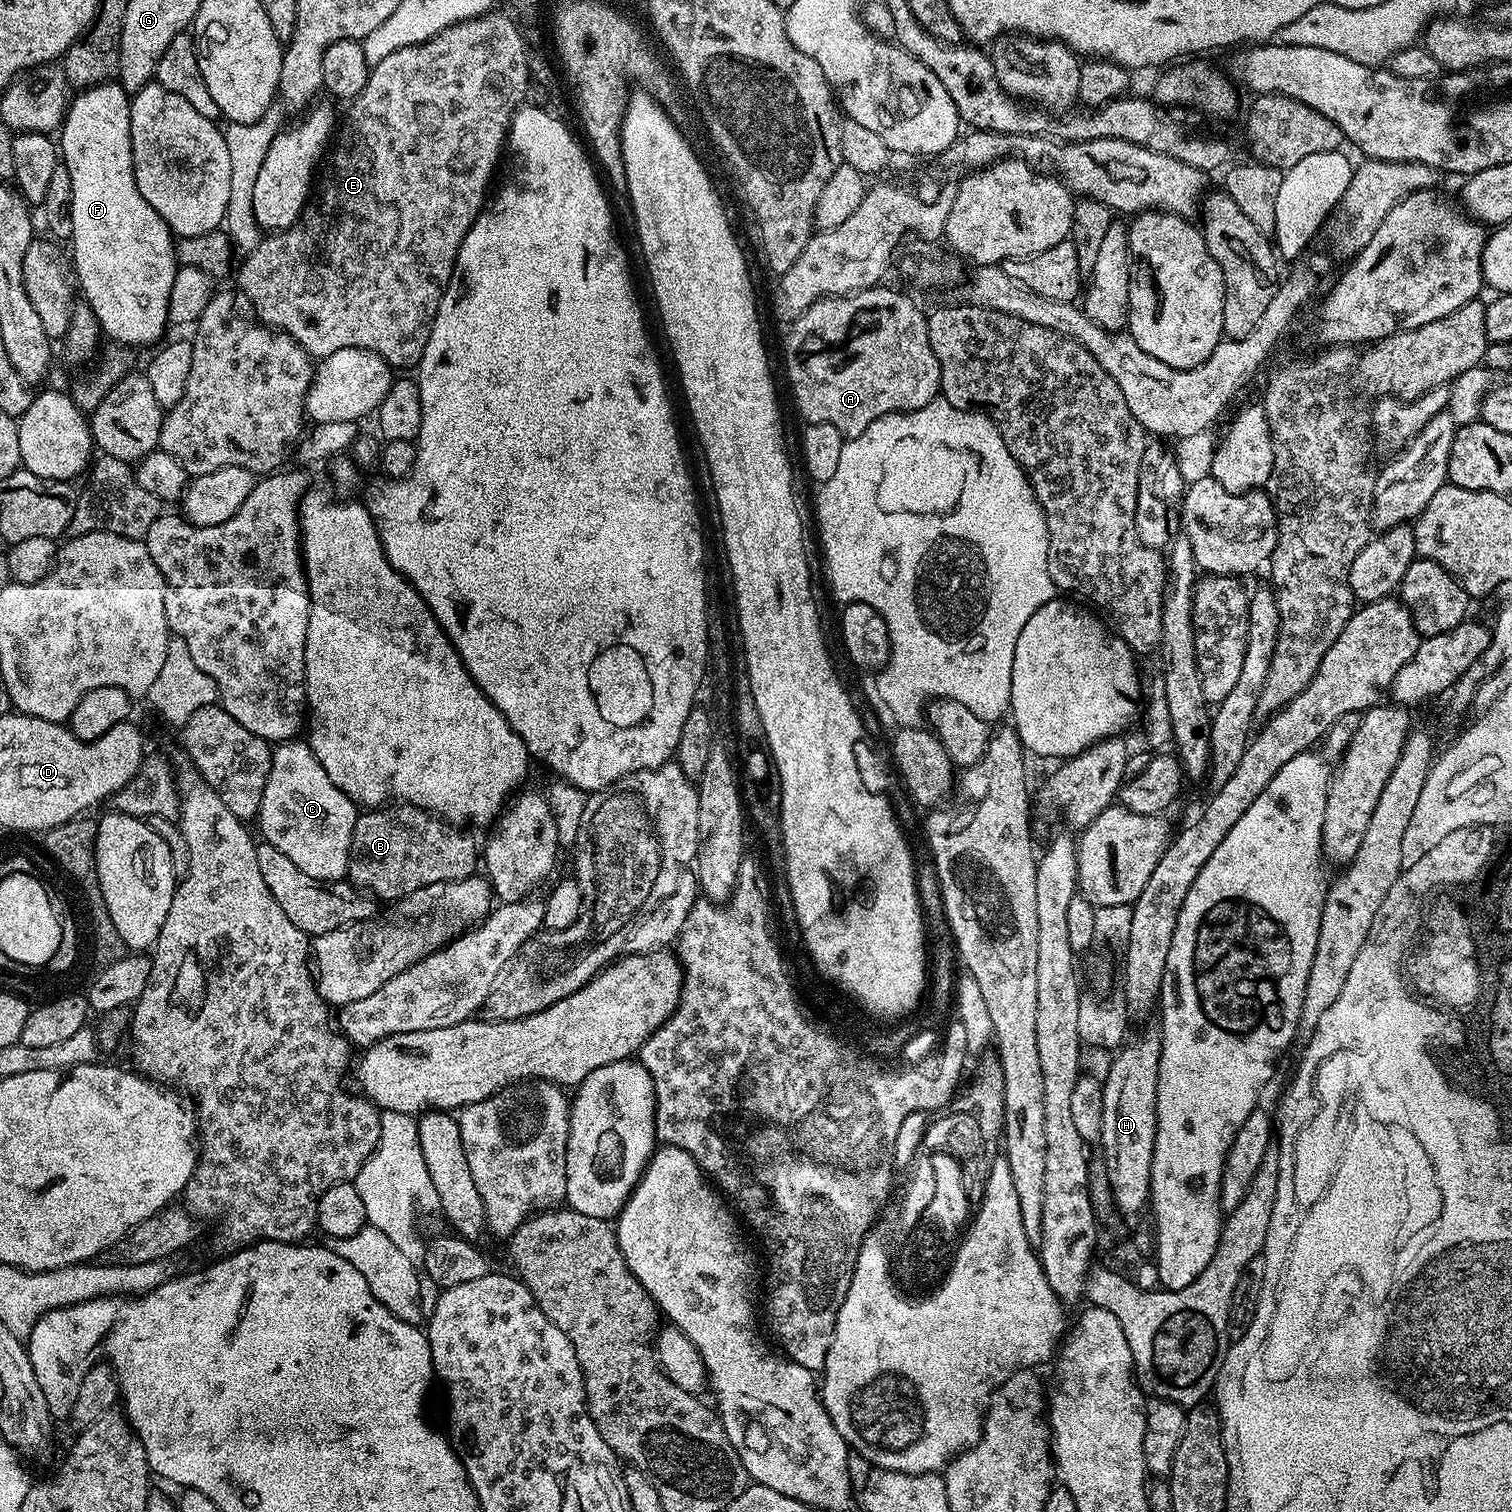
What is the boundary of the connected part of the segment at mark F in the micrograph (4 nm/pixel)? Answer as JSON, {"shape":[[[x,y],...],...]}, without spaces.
{"shape":[[[109,82],[107,84],[95,84],[93,88],[85,88],[79,94],[71,97],[68,105],[68,113],[64,115],[64,123],[60,125],[58,129],[58,152],[62,157],[62,163],[70,170],[70,183],[74,185],[74,198],[72,199],[72,239],[70,241],[70,247],[72,247],[72,256],[70,252],[70,260],[74,265],[74,280],[80,288],[84,291],[83,299],[86,301],[89,308],[92,309],[92,313],[96,316],[96,323],[100,325],[101,333],[109,341],[117,344],[123,344],[125,346],[137,346],[136,344],[152,344],[156,346],[165,339],[164,327],[169,327],[170,321],[168,318],[168,307],[170,306],[170,286],[174,286],[174,278],[176,277],[177,263],[176,263],[176,240],[174,239],[174,233],[166,226],[166,222],[162,218],[162,214],[158,214],[158,210],[154,210],[154,206],[150,206],[150,202],[146,202],[146,198],[142,198],[142,194],[138,190],[136,185],[136,179],[134,178],[134,170],[132,169],[132,143],[130,142],[130,96],[129,93],[124,91],[124,88],[119,82]]]}

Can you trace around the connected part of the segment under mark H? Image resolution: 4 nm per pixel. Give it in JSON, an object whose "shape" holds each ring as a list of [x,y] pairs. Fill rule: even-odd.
{"shape":[[[1152,1026],[1141,1036],[1132,1038],[1111,1057],[1109,1070],[1102,1080],[1104,1093],[1101,1136],[1098,1141],[1099,1147],[1104,1147],[1102,1161],[1108,1172],[1113,1202],[1125,1217],[1136,1216],[1143,1208],[1145,1211],[1150,1200],[1156,1138],[1158,1066],[1162,1054],[1159,1027]]]}

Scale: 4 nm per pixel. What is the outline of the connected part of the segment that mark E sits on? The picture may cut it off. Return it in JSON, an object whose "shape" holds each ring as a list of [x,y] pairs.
{"shape":[[[489,10],[483,16],[473,16],[470,20],[458,22],[426,42],[394,50],[394,54],[386,54],[382,62],[371,65],[362,94],[358,94],[355,100],[347,105],[348,113],[345,116],[343,113],[342,123],[334,140],[337,148],[331,149],[333,152],[332,161],[328,164],[328,177],[321,184],[319,181],[314,195],[304,205],[304,213],[296,223],[285,228],[283,232],[265,235],[258,248],[243,261],[244,265],[240,268],[240,292],[248,299],[249,306],[256,311],[255,319],[297,340],[309,356],[323,358],[334,354],[334,350],[365,348],[379,354],[396,370],[408,368],[411,364],[412,367],[419,365],[426,350],[426,342],[430,342],[432,323],[452,277],[462,238],[466,238],[470,226],[484,208],[486,197],[489,195],[488,183],[491,182],[492,171],[496,168],[496,159],[499,158],[500,152],[502,156],[506,148],[512,116],[529,95],[530,75],[526,47],[520,37],[517,21],[511,15],[503,16],[496,11]]]}

